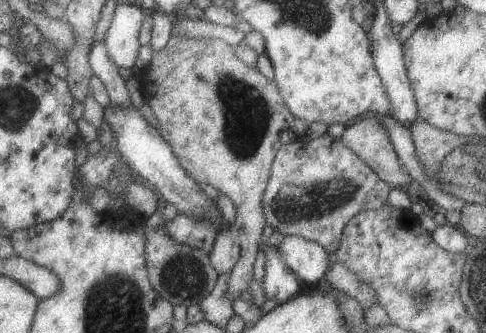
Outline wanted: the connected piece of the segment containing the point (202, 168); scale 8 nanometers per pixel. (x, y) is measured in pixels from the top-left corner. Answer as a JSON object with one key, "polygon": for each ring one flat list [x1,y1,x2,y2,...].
{"polygon":[[171,37,169,44,163,50,153,51,152,57,149,59,149,66,142,73,146,81,152,83,146,87,146,91,150,91,149,104,155,111,154,116,157,117,159,123,159,129,164,139,172,146,175,156,181,161,182,167,199,183,207,183,213,185,216,189,221,190,226,194,236,207,236,218,234,222,234,227,237,229,238,242,241,245,242,253,240,261,234,266,231,273,230,279,231,283,229,285,229,296,234,300,239,299,240,293,242,291,248,291,252,281,254,281,254,263,256,263,256,255,258,251,262,250,261,240,264,239,262,231,266,227,267,217,265,215,265,207,263,204,264,194,267,193,268,183,271,182,271,175,273,170,273,163,275,162,275,157,278,155,280,148,283,146,282,139,280,139,280,133,284,129,291,129,294,127,294,121,296,121,296,116,292,113,292,110,286,105,284,101,284,96,281,94,279,83,274,77,268,79,262,71,259,71,256,66,249,66,242,57,240,57,232,44,226,43,220,38,186,38,186,37]]}

